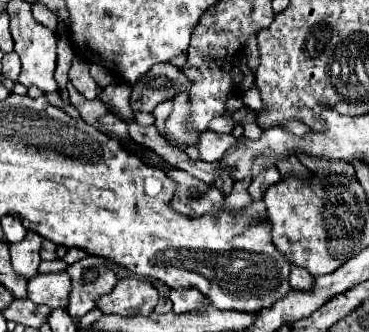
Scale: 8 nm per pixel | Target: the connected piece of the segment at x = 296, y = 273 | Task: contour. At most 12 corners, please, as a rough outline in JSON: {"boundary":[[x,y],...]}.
{"boundary":[[293,267],[289,283],[295,291],[313,287],[311,273],[303,267]]}

